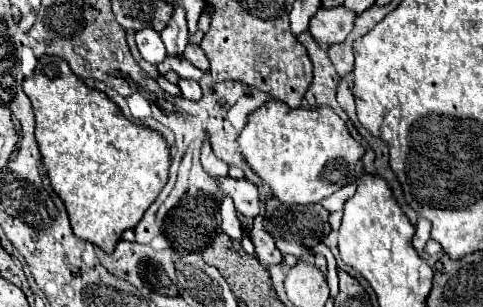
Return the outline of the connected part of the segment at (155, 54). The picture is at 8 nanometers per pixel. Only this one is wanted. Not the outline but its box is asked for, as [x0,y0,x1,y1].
[135,29,167,65]

